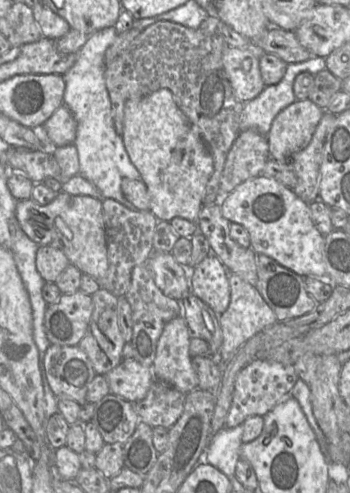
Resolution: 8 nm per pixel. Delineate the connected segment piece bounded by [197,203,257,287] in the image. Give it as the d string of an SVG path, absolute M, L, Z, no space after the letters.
M218 204L202 206L197 221L198 232L208 240L213 255L216 255L229 273L235 274L245 282L256 287L257 254L249 248L236 243L230 236L228 221Z

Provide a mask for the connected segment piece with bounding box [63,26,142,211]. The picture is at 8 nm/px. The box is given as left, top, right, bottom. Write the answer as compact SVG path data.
M114 26L101 29L89 36L77 52L74 65L63 75L64 104L77 122L74 145L79 156L79 174L94 184L103 198L114 199L130 210L139 211L124 197L121 190L121 182L124 178L134 180L142 180L142 178L128 156L122 137L115 130L105 83L105 53L116 37Z

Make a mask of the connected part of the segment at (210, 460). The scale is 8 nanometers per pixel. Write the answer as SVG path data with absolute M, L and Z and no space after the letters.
M243 425L220 430L201 455L201 463L207 463L227 477L235 477L237 462L240 460Z

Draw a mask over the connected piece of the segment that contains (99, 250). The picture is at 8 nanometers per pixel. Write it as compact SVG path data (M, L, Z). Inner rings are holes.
M61 191L47 205L39 205L32 199L20 200L16 205L16 218L24 233L39 246L60 249L70 264L96 280L106 276L108 257L102 199Z

